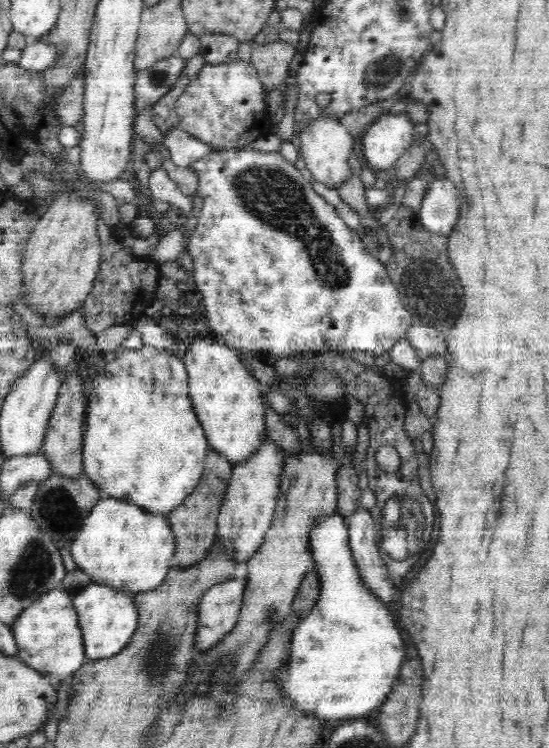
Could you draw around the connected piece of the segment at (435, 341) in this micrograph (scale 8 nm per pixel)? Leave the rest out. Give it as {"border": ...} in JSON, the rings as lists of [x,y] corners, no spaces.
{"border":[[[417,320],[410,324],[405,338],[408,339],[421,360],[445,355],[448,352],[445,333]]]}

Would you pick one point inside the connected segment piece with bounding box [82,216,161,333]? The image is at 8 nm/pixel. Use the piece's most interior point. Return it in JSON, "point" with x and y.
{"point":[125,286]}

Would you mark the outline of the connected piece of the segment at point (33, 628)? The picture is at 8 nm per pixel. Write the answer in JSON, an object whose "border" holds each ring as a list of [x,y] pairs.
{"border":[[[52,590],[36,599],[10,625],[17,648],[17,658],[26,666],[61,681],[72,676],[86,662],[84,641],[72,594],[64,590]]]}

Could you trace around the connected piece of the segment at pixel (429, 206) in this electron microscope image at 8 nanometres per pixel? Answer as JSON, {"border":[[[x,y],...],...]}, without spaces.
{"border":[[[446,176],[428,184],[418,218],[425,231],[449,237],[459,220],[460,200],[455,182]]]}

